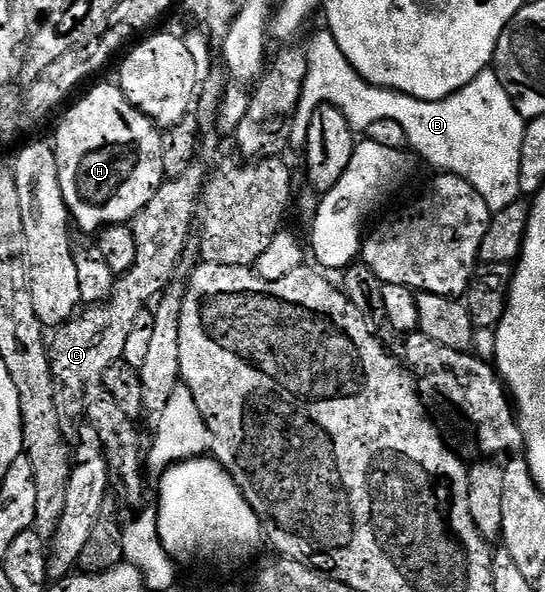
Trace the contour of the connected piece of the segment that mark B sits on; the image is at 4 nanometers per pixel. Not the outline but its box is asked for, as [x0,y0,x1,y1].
[290,29,527,212]

